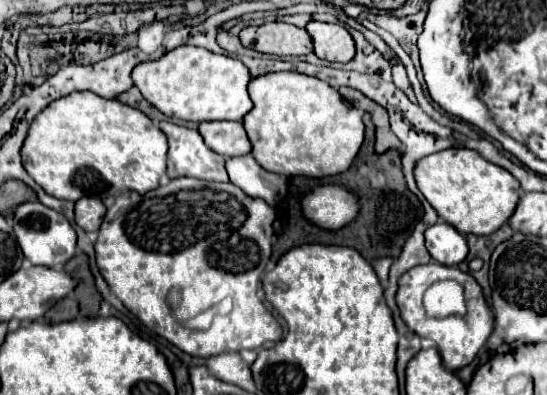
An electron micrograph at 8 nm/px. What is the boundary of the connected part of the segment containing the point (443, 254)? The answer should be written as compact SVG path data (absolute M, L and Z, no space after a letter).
M436 223L426 229L426 249L442 265L458 265L468 255L466 237L448 223Z

